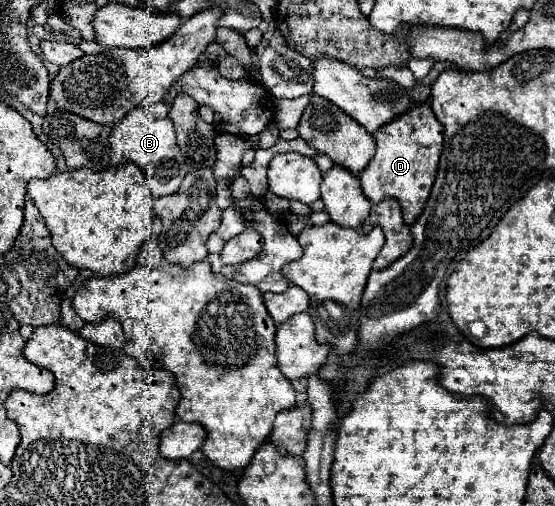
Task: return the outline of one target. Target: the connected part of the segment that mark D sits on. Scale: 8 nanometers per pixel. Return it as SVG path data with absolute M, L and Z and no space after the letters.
M428 102L414 104L406 114L388 122L388 126L384 124L380 130L376 130L376 154L358 176L364 196L368 196L368 200L374 204L388 198L396 198L402 206L404 224L412 226L416 218L422 214L430 190L434 186L438 158L444 140L442 132L444 128L436 120L436 116L432 116Z

